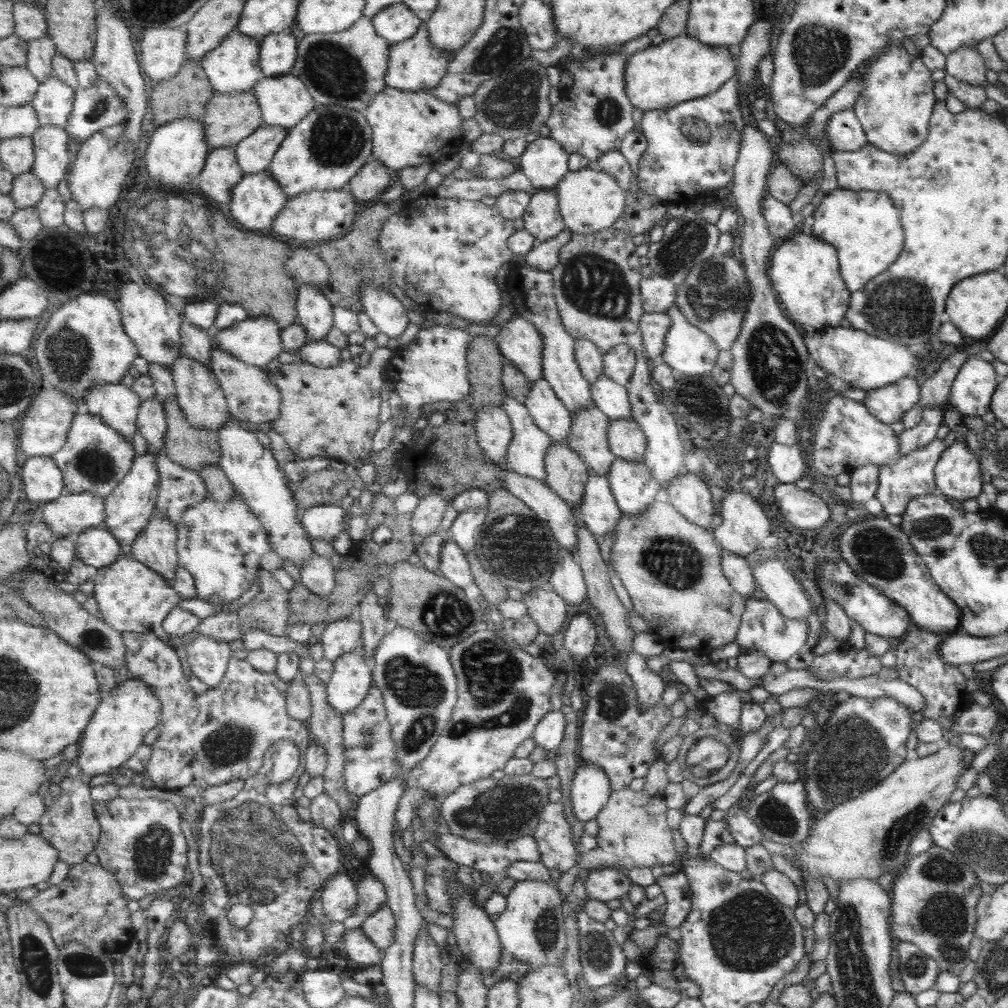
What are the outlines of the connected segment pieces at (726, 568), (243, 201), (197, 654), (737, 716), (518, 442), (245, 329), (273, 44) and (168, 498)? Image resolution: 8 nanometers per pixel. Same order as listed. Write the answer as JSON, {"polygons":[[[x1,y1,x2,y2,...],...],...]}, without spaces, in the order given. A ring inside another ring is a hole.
{"polygons":[[[722,550,721,567,725,577,734,586,734,590,747,598,758,596,756,584,751,574,749,564,743,557]],[[269,170,244,175,234,188,230,212,248,231,263,232,286,208,288,198]],[[200,634,185,649,193,676,211,688,217,688,233,659,229,642]],[[731,687,733,693,723,692,715,697,711,697,700,707,702,711,707,711,714,716,716,722,730,726,733,730,739,730,741,723,741,710,743,702,737,694,735,687]],[[515,398,503,400,503,409,511,416,514,424,514,441,504,464,505,470,535,478,541,482,547,480,547,454,553,440,531,418,530,410]],[[263,315,250,317,223,330,212,331,211,338,213,347,225,349,239,360,258,367,267,366,269,362,277,360,281,356,281,352,284,351,282,328,274,318]],[[289,30,267,35,260,41,259,64,265,77,293,73,298,62,298,41]],[[165,452,157,454,157,467,159,476,161,476,161,484,156,510,166,514,170,522,173,522,178,527,183,524,186,510,193,505,197,505,203,499,207,499,210,491,207,490,206,482,198,472,189,470,189,468,174,462]]]}

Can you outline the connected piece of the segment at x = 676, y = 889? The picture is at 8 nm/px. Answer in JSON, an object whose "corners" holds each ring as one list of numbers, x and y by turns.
{"corners":[[677,872,675,875,662,875,657,879,657,884,662,888,662,896,665,898,665,913,663,913,663,921,659,922,658,925,663,925,665,928,665,935,659,935,659,937,666,936,667,929,678,928,680,930,681,926,685,923,685,920,689,917,691,913,691,886,689,879,682,872]]}

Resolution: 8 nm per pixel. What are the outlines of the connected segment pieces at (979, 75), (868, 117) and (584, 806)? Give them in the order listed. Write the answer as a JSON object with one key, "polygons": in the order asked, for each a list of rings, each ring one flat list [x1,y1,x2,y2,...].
{"polygons":[[[961,47,947,54,945,56,944,70,949,76,973,86,983,88,988,84,984,77,985,65,974,47]],[[887,44,877,59,860,68,863,88,852,111,859,121,866,142,888,152,905,154,915,150,927,136,929,117,936,101,933,80,919,55,908,54,903,46]],[[583,762,577,769,571,786,572,805,579,817,578,825,596,820,610,800,610,778,600,766]]]}

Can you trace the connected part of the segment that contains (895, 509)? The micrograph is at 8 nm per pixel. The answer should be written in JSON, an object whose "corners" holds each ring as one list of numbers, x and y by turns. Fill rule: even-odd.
{"corners":[[934,439,929,444,923,445,917,450,909,451,909,454,905,454,905,456,900,456,899,460,892,466,882,465,879,467,878,485,874,497,881,504,882,512,885,515,902,515,911,498,936,493,933,470,943,450,945,450,943,441]]}

